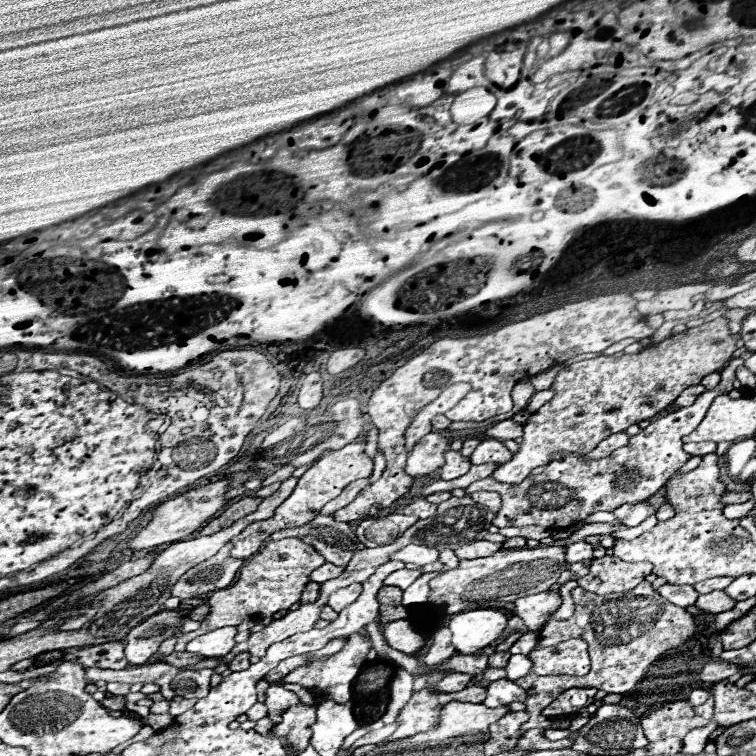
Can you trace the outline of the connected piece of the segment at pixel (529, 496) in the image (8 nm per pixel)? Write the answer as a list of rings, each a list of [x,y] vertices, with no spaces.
[[[750,351],[742,353],[742,357],[732,359],[722,369],[722,381],[702,395],[690,407],[670,411],[664,417],[650,421],[646,429],[630,439],[630,445],[616,449],[610,457],[602,459],[588,459],[582,455],[568,455],[556,453],[552,455],[550,463],[540,475],[528,475],[520,485],[498,483],[492,477],[482,481],[474,481],[465,491],[467,495],[480,490],[493,491],[502,497],[502,509],[498,511],[492,524],[499,529],[513,526],[524,527],[529,525],[542,525],[542,527],[558,527],[566,529],[584,521],[588,515],[596,511],[614,511],[624,503],[640,503],[650,499],[688,459],[690,455],[682,451],[682,437],[692,433],[700,421],[704,419],[712,401],[732,391],[732,383],[736,379],[736,369],[752,355]]]

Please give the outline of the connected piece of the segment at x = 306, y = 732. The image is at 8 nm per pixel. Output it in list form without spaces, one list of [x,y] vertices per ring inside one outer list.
[[[298,703],[296,707],[290,707],[284,715],[282,721],[274,727],[272,735],[280,737],[294,753],[304,751],[310,745],[312,729],[310,725],[316,721],[316,705],[304,705]]]

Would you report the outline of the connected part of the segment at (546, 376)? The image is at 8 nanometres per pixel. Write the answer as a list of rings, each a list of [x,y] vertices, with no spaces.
[[[556,365],[556,367],[550,367],[548,371],[542,371],[542,373],[538,373],[536,377],[532,377],[530,381],[532,381],[532,385],[536,387],[536,391],[548,389],[548,387],[554,383],[558,371],[562,371],[562,369],[566,369],[566,367],[568,367],[568,365]]]

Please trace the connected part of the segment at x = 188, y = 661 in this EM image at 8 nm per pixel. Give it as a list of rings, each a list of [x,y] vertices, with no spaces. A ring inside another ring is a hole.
[[[174,651],[172,655],[164,657],[164,661],[166,661],[166,663],[170,663],[170,665],[174,665],[174,667],[178,667],[178,669],[184,669],[184,667],[192,667],[192,665],[200,663],[202,659],[206,659],[206,657],[200,657],[200,655],[188,653],[188,651],[184,651],[184,653],[176,653],[176,651]]]

